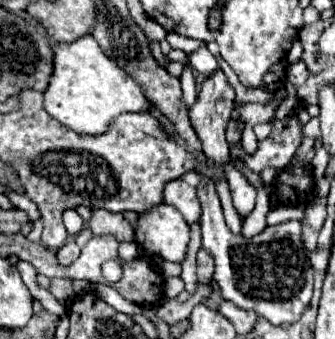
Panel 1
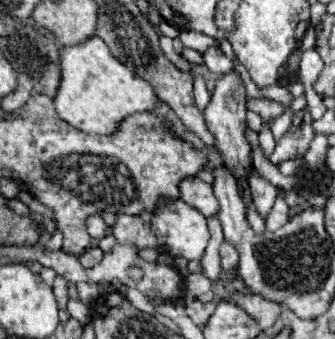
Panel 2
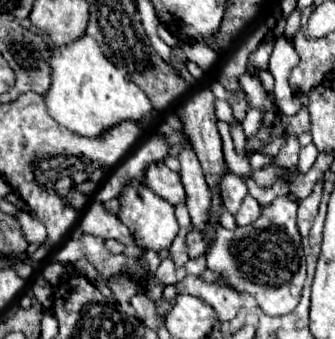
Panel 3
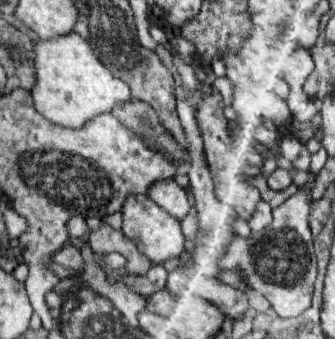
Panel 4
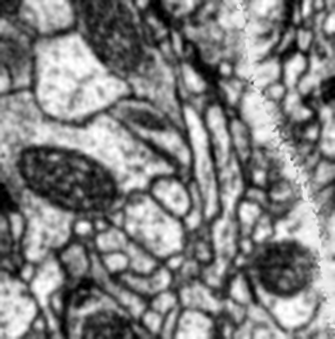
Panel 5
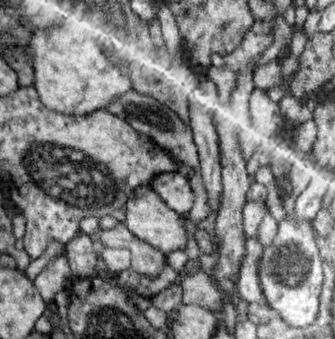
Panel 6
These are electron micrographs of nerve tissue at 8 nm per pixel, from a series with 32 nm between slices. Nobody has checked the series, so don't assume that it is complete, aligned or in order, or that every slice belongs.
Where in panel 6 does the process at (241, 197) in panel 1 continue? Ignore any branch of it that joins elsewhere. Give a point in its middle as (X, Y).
(254, 212)

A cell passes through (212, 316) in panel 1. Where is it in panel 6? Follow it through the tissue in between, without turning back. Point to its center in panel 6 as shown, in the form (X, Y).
(194, 326)

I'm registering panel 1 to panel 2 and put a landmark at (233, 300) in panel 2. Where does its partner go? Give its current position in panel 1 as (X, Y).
(208, 303)

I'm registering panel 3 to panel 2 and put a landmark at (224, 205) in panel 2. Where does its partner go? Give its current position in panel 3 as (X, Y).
(193, 196)

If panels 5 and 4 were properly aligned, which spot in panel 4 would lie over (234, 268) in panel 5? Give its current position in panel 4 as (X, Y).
(234, 256)

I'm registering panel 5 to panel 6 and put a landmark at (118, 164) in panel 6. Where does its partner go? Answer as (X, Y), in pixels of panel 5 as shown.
(113, 166)

